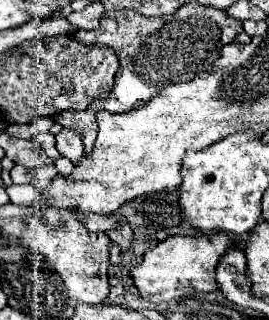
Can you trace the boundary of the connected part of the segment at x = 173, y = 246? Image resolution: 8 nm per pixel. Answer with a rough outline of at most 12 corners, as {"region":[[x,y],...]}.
{"region":[[223,233],[173,235],[129,273],[139,295],[167,303],[217,289]]}

